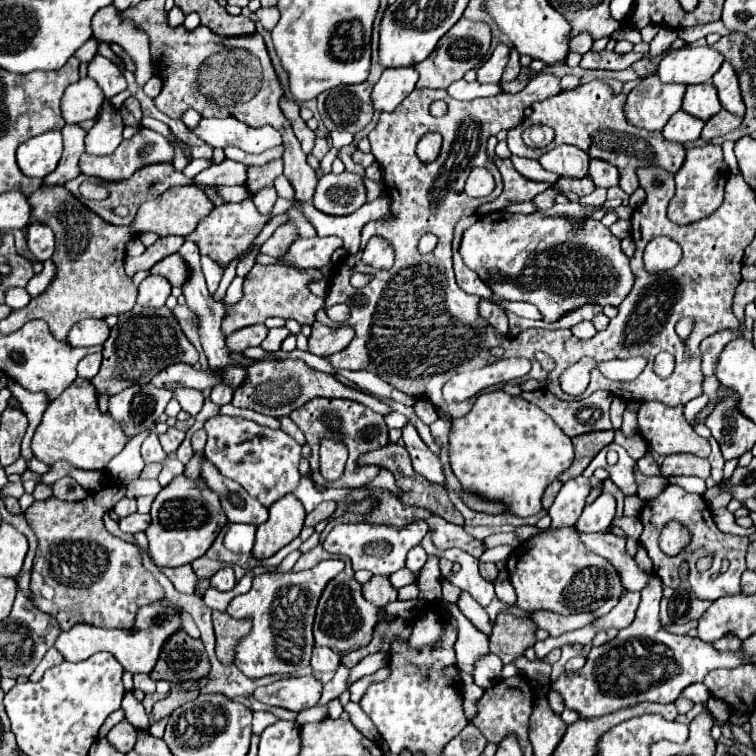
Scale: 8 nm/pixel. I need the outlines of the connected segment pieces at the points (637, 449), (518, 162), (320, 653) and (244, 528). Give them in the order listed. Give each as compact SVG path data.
M614 430L614 434L616 434L616 436L614 436L614 442L620 444L620 446L624 446L626 452L628 452L634 460L638 460L638 458L644 456L644 452L646 452L646 442L644 442L640 436L626 438L620 430Z
M512 156L512 164L528 180L542 180L542 182L556 182L558 180L558 176L548 172L548 170L544 170L538 160L528 160L528 158L520 158L520 156Z
M316 646L316 648L314 648L314 654L312 654L310 666L312 666L316 672L334 672L334 670L340 666L340 654L336 654L336 652L330 650L330 648Z
M228 522L226 534L224 534L224 546L232 552L250 554L252 546L254 546L254 534L256 534L256 526L252 526L252 524Z

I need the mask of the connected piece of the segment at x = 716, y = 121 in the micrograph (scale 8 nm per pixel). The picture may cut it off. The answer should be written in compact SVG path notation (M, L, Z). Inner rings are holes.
M720 110L716 116L712 116L708 122L706 122L706 126L704 126L704 130L702 130L702 140L710 140L710 138L714 138L714 136L724 136L724 134L728 134L728 132L732 132L734 128L738 128L740 126L740 118L736 118L734 114L728 114L728 110Z

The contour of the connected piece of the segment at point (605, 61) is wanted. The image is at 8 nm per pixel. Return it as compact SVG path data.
M586 52L582 56L580 66L582 68L604 68L604 70L626 70L632 62L640 60L642 54L628 52L628 54L616 54L616 52Z

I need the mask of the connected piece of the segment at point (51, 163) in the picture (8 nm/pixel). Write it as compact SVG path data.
M58 130L34 136L18 146L18 166L24 176L44 178L50 174L62 154L62 134Z

